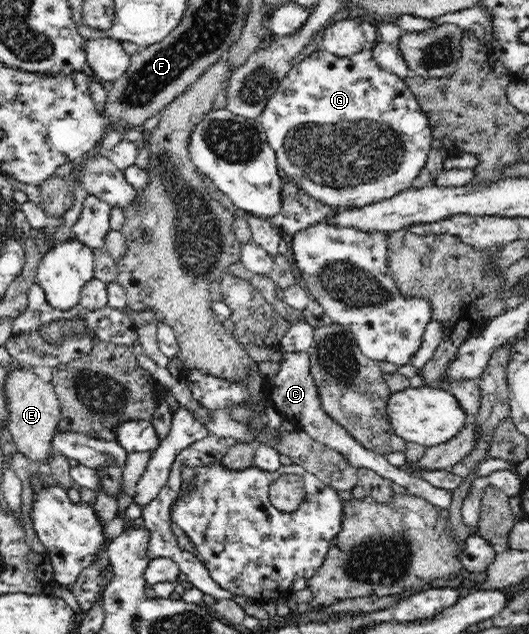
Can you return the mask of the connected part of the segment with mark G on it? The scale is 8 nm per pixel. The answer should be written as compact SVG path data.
M370 47L350 57L338 57L324 50L318 50L304 58L302 62L295 64L288 71L286 78L280 81L276 92L268 99L258 119L264 127L270 146L275 150L279 168L282 168L284 174L299 185L309 198L318 199L320 203L328 207L365 207L368 204L393 198L396 194L412 188L413 180L425 167L428 152L430 152L430 146L432 146L433 133L429 125L429 118L425 112L422 112L416 97L402 78L383 69L374 60Z

